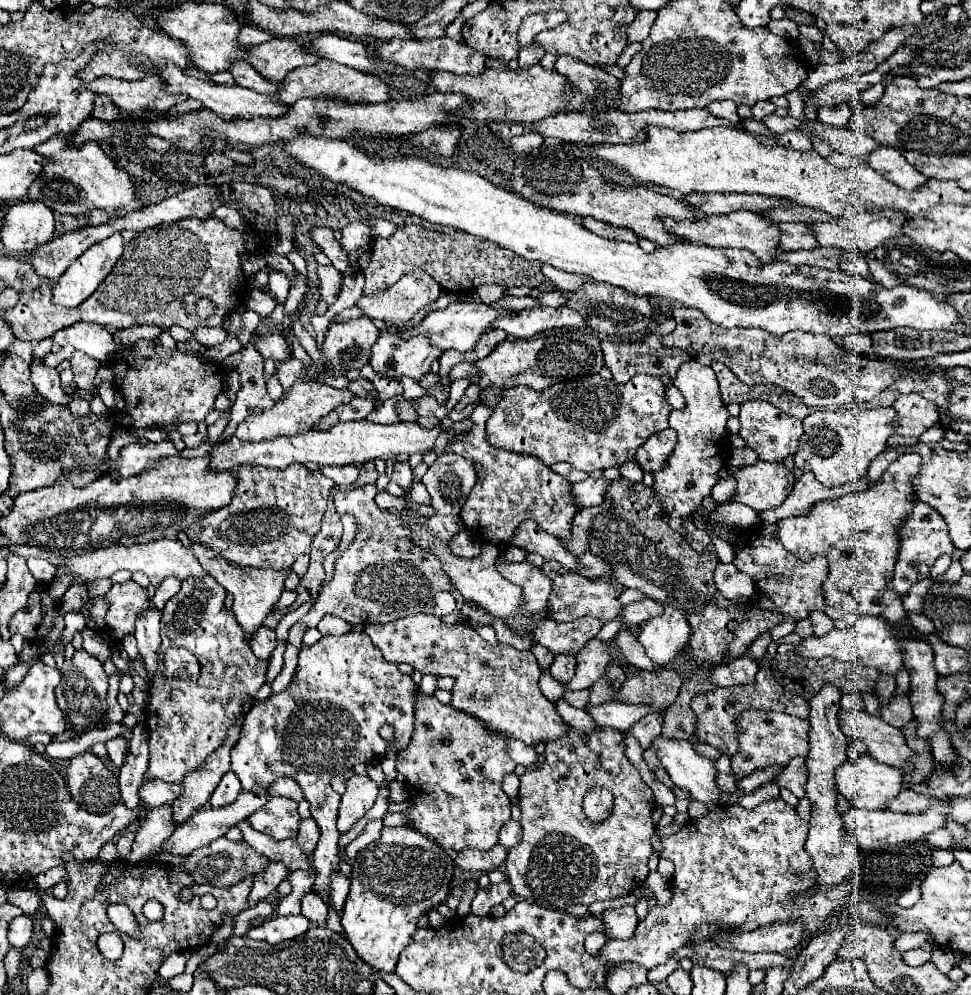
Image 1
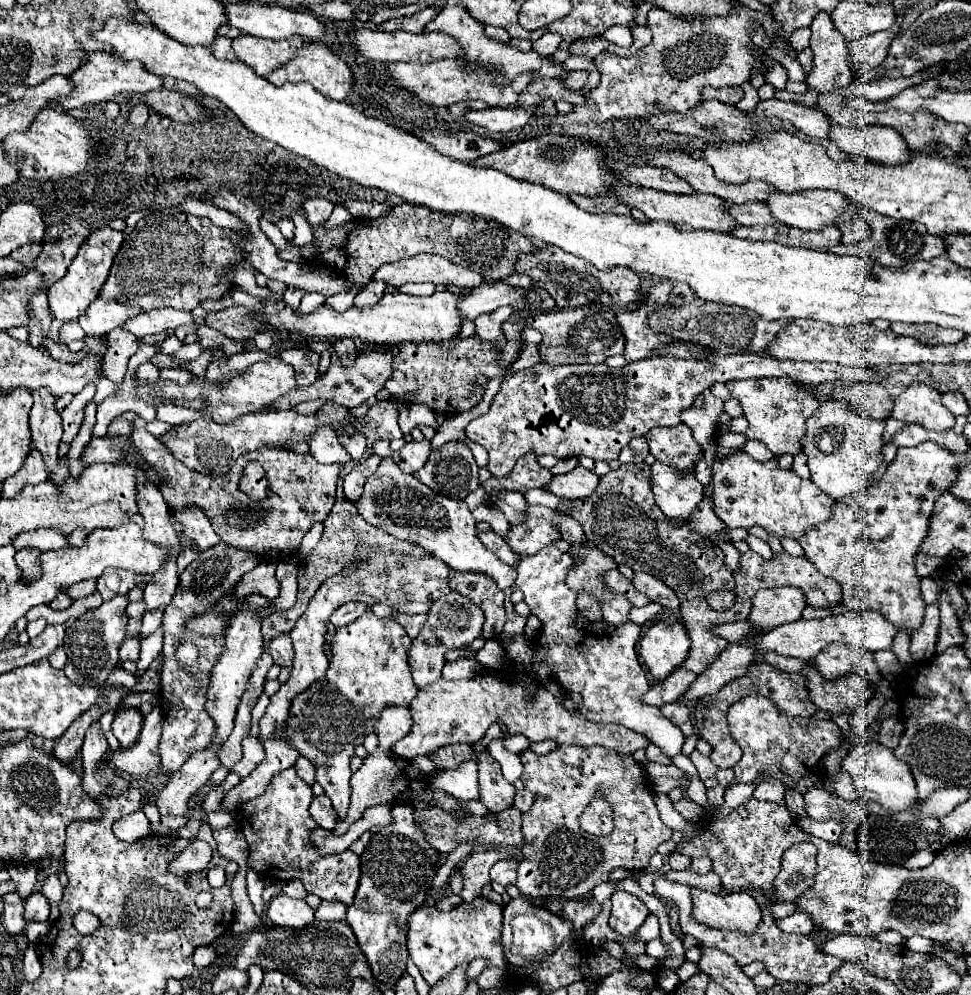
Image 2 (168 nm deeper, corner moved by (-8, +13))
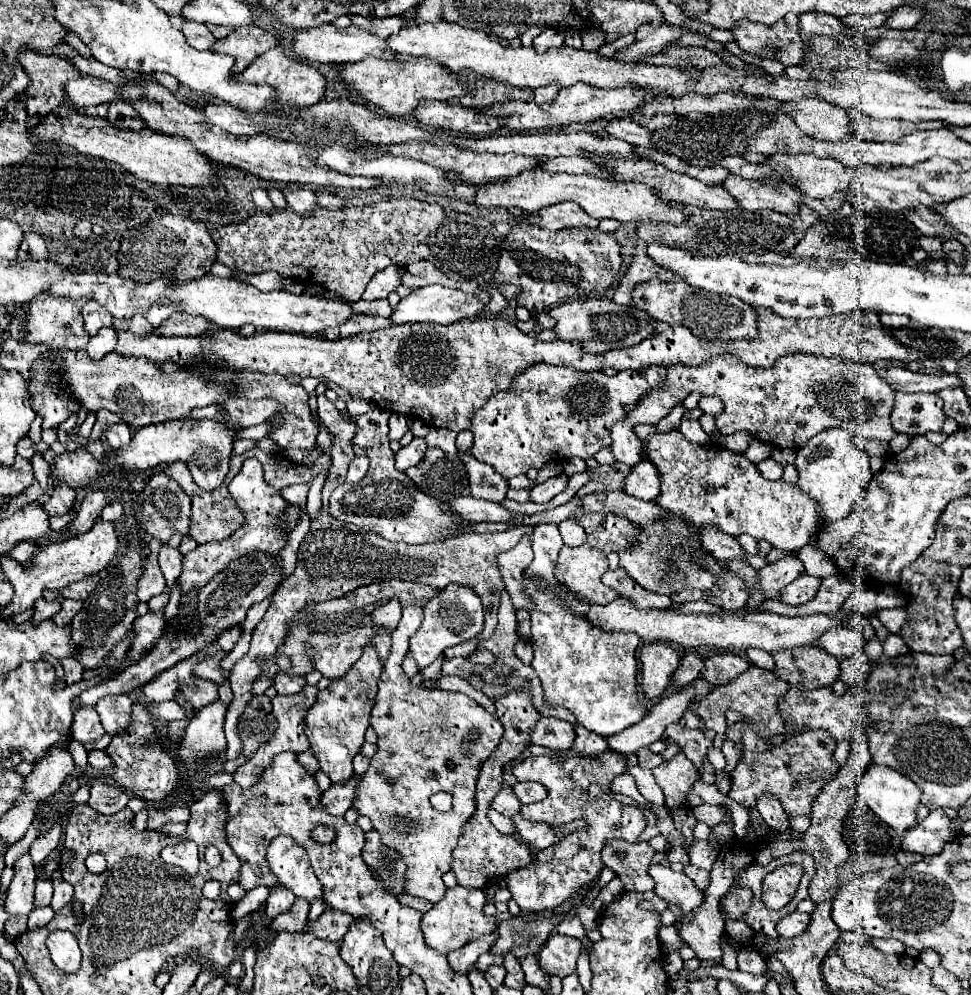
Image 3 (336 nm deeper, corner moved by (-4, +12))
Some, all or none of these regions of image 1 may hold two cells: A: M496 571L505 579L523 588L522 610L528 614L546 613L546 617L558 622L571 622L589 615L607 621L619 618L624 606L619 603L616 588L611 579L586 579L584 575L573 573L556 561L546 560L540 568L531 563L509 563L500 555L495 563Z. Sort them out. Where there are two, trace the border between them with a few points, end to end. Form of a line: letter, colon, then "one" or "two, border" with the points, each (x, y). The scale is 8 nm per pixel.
A: two, border (540, 568), (551, 582), (546, 613)

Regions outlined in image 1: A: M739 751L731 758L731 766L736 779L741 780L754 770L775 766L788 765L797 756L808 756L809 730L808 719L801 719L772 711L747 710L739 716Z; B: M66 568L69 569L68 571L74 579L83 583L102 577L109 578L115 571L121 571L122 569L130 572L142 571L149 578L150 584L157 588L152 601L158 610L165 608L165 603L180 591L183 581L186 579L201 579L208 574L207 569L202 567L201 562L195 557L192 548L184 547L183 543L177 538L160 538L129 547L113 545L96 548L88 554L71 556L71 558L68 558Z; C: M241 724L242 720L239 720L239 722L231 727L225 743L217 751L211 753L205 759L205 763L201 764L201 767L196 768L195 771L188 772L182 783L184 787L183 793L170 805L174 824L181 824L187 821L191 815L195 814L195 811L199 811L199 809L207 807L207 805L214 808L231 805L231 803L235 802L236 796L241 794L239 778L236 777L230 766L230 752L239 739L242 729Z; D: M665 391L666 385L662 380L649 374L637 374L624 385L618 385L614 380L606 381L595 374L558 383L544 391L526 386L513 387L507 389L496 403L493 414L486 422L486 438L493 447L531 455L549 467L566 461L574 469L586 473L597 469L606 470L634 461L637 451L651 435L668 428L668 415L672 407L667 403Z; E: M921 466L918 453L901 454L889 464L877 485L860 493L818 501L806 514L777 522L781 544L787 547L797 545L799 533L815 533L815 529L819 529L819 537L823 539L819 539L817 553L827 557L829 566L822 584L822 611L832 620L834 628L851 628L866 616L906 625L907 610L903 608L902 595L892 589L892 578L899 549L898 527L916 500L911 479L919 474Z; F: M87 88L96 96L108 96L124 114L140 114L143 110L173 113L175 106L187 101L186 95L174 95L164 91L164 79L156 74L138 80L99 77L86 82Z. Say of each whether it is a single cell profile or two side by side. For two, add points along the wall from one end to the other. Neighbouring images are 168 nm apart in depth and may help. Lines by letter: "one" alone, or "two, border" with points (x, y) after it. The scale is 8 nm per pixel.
A: one
B: two, border (181, 582), (174, 576), (167, 576), (158, 587)
C: two, border (230, 770), (218, 781), (208, 798), (208, 804)
D: one
E: one
F: one

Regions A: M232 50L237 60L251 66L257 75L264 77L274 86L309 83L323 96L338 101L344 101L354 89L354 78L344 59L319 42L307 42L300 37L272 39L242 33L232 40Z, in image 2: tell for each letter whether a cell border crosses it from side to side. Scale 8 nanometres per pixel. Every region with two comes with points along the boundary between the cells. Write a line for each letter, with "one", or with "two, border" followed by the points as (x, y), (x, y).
A: two, border (307, 42), (292, 57), (264, 76)

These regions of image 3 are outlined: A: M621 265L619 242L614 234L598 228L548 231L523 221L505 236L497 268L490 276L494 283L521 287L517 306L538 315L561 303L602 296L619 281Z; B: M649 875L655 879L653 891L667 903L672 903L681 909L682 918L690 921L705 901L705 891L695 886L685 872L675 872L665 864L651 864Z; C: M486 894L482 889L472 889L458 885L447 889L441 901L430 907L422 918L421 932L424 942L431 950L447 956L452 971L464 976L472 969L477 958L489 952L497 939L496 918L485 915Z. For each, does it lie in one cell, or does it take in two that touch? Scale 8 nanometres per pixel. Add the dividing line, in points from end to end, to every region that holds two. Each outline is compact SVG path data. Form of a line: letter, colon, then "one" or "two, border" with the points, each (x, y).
A: one
B: one
C: two, border (495, 932), (493, 931), (489, 935), (476, 938), (445, 955)

